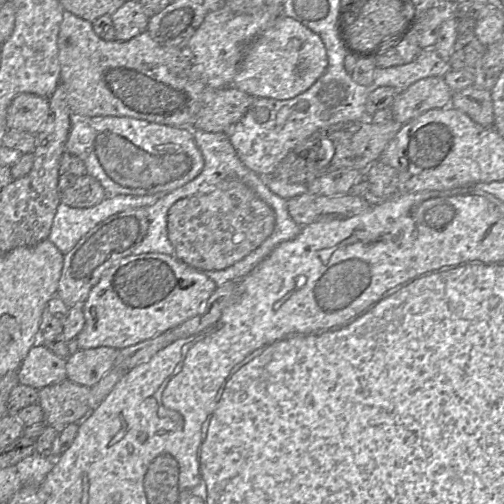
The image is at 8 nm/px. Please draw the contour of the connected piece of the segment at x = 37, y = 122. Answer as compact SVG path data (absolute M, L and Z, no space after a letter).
M31 93L16 95L6 111L6 125L10 130L36 135L49 116L48 98Z

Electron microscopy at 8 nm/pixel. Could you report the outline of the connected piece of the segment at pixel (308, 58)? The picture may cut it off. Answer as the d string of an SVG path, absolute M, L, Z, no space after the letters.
M280 16L247 47L232 86L253 97L288 100L308 90L327 66L327 51L320 36L293 18Z

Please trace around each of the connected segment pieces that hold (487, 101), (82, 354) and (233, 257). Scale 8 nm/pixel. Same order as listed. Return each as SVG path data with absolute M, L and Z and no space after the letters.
M475 85L455 92L451 106L483 127L493 127L494 108L491 91L480 89Z
M106 346L78 349L66 358L67 379L79 385L94 386L114 368L118 352L118 349Z
M231 179L225 181L222 183L222 185L209 193L193 195L177 200L168 211L167 231L168 238L174 247L174 256L176 258L198 270L221 270L243 259L245 256L259 247L273 232L275 220L275 213L272 208L266 202L264 202L251 188L239 180Z

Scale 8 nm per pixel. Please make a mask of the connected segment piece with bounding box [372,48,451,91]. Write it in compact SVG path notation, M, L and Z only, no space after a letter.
M423 49L412 62L388 68L376 68L372 87L392 87L398 91L407 89L427 77L442 77L451 70L449 60L439 56L435 49Z

